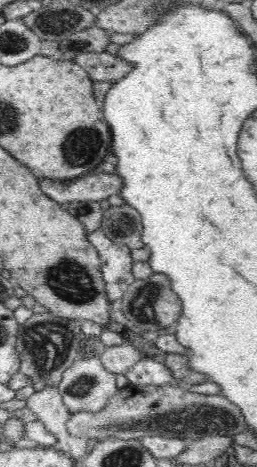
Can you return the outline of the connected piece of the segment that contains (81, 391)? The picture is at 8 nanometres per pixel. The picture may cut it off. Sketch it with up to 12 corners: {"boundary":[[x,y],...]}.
{"boundary":[[100,357],[77,358],[56,387],[70,414],[102,411],[121,390]]}

